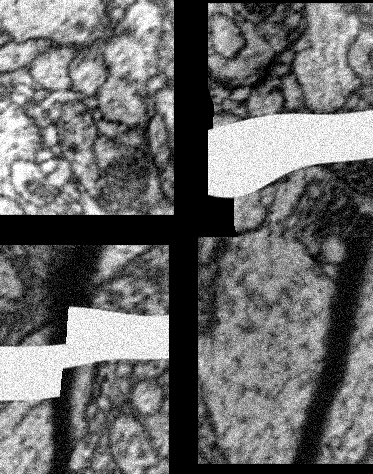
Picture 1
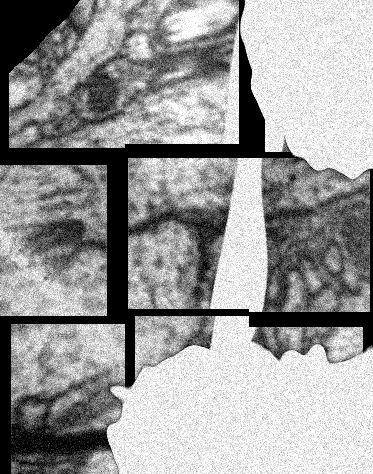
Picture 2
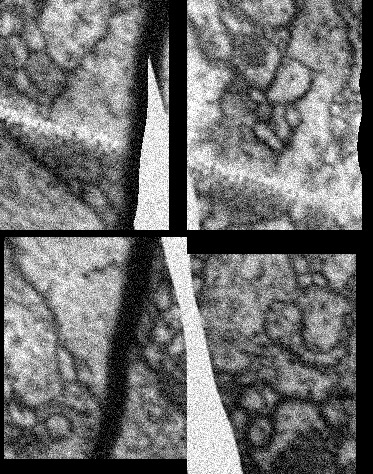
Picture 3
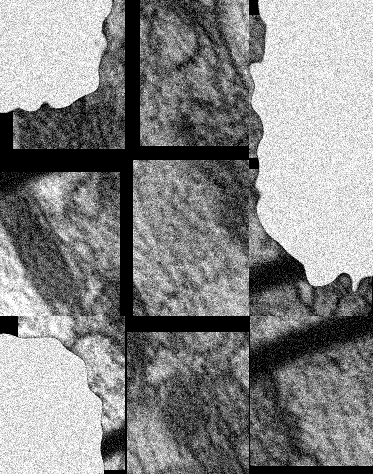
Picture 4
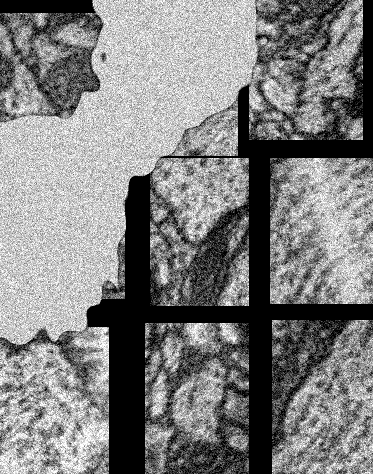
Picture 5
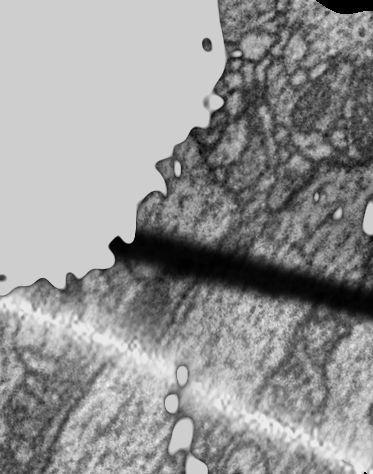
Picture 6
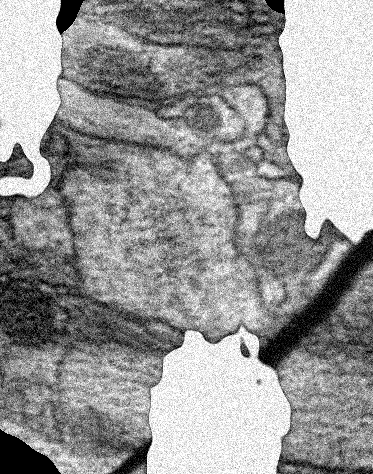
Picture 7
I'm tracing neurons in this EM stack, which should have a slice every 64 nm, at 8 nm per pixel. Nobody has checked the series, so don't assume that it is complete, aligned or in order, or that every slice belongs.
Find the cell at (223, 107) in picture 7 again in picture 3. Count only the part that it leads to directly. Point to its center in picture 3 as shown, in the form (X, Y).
(256, 57)

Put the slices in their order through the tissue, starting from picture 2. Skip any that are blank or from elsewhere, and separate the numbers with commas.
2, 1, 6, 5, 4, 7, 3

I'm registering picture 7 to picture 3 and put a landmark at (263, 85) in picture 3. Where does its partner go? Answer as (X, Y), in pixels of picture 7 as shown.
(233, 133)

